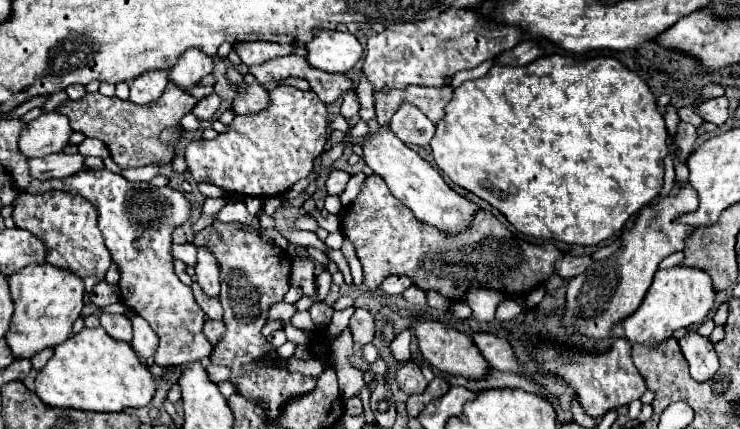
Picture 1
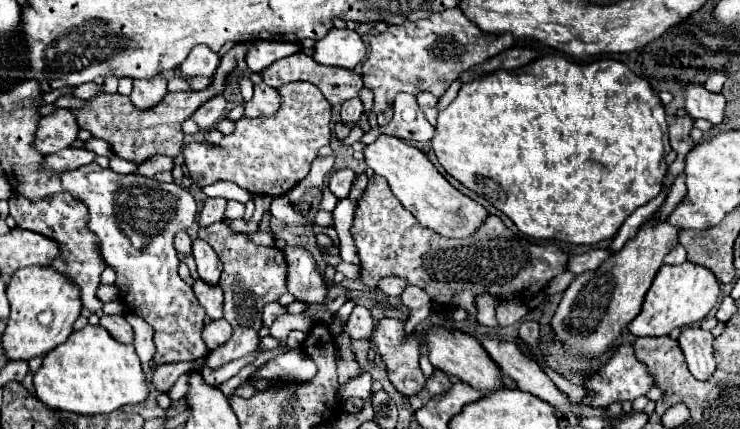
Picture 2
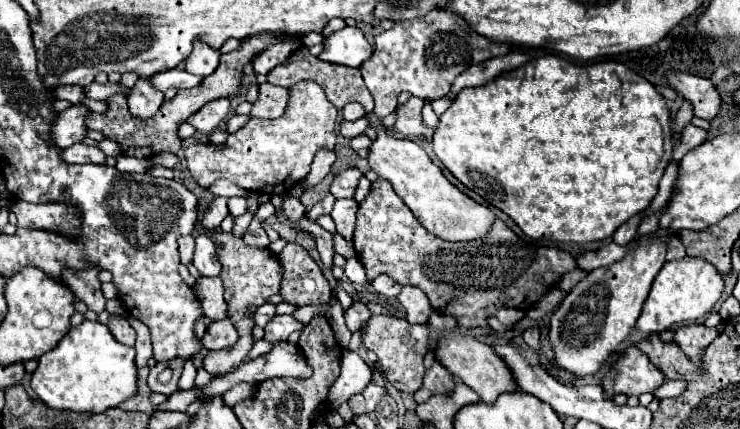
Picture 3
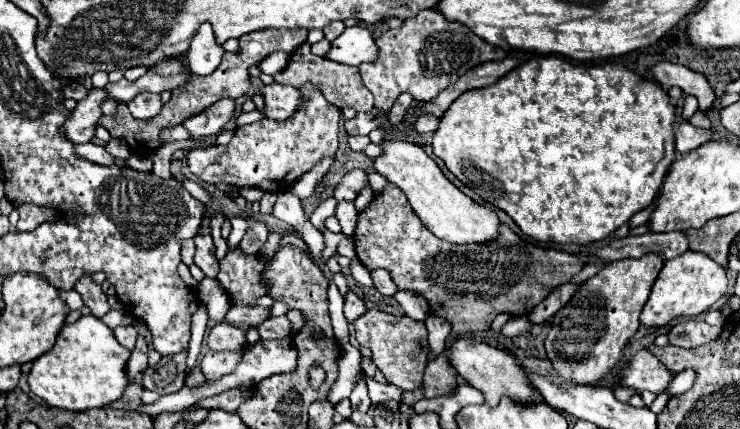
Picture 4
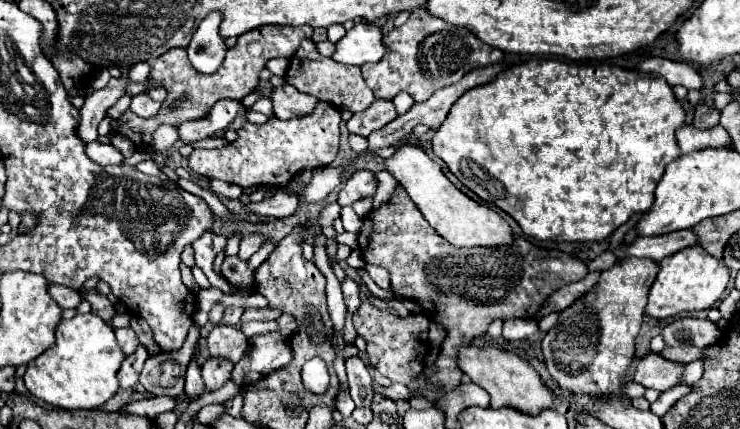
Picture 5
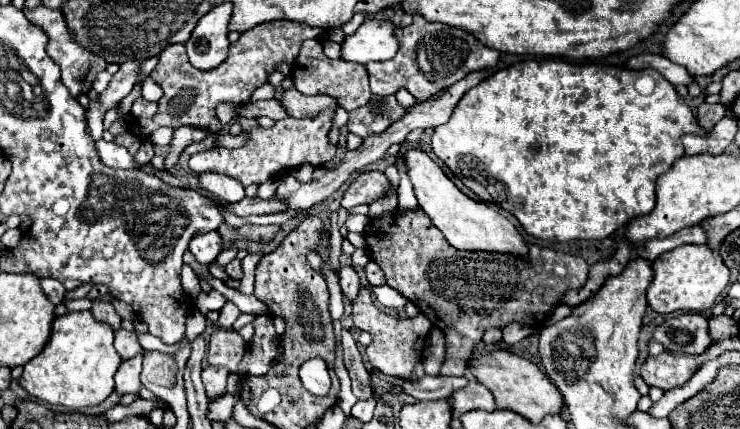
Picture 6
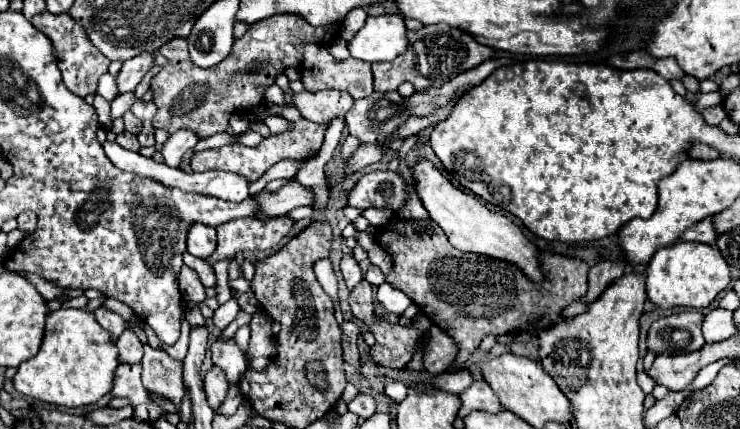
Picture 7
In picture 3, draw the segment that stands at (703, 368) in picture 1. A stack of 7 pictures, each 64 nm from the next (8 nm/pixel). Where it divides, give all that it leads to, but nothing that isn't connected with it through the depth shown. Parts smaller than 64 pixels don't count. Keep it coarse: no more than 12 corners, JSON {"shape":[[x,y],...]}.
{"shape":[[686,324],[674,340],[698,362],[718,332],[704,324]]}

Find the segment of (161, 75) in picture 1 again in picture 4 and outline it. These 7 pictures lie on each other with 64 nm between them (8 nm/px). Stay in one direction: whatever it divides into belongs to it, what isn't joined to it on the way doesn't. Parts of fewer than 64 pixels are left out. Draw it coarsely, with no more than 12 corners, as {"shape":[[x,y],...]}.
{"shape":[[140,92],[128,102],[130,114],[150,120],[160,112],[160,94]]}

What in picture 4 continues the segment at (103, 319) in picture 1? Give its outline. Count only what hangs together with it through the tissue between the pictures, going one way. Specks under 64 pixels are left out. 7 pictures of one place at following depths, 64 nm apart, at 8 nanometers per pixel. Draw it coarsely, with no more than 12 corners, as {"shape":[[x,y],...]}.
{"shape":[[132,324],[116,326],[114,336],[132,350],[138,332]]}

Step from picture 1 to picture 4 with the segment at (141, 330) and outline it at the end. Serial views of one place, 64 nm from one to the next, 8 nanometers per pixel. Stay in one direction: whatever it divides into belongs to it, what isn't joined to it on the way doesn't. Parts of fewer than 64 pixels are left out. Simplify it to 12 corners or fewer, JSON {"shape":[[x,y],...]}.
{"shape":[[138,336],[136,348],[128,360],[128,376],[148,366],[148,342]]}

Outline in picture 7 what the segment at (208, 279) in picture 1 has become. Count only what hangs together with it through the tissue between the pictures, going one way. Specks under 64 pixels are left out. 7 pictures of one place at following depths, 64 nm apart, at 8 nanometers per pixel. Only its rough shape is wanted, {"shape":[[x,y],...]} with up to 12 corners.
{"shape":[[194,224],[188,252],[206,260],[216,250],[216,230]]}

